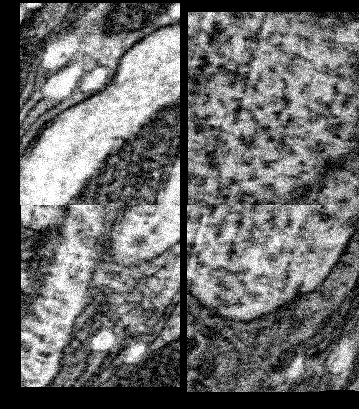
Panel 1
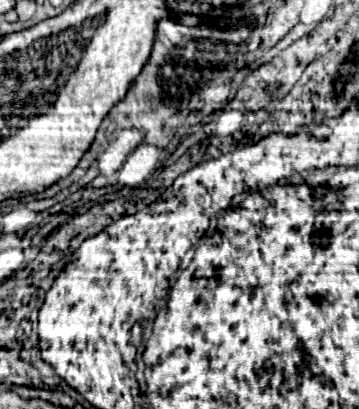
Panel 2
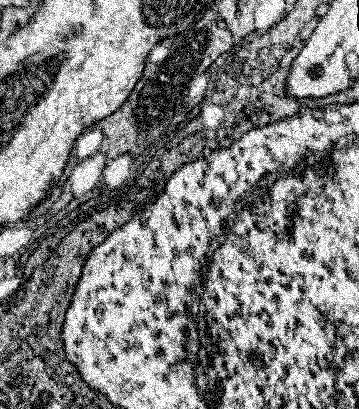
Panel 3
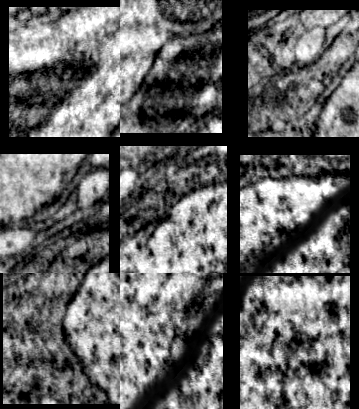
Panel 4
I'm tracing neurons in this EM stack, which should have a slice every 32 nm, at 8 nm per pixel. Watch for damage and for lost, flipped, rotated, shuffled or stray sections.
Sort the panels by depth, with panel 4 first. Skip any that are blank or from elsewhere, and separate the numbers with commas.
4, 3, 1, 2

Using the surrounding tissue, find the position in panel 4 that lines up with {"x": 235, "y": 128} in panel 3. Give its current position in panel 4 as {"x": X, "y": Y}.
{"x": 251, "y": 169}

